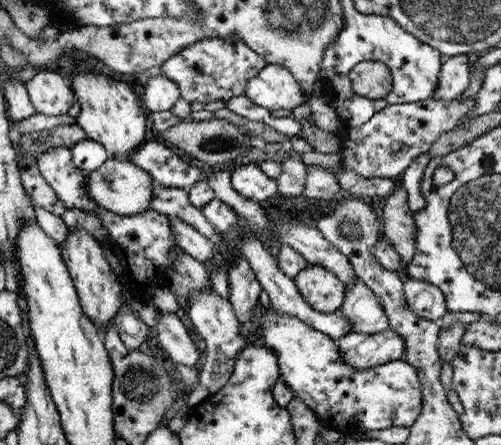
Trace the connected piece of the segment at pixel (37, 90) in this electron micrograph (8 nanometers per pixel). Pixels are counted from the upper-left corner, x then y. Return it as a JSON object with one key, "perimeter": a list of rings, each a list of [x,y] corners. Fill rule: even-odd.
{"perimeter":[[[52,70],[32,71],[23,84],[33,109],[44,116],[67,115],[76,101],[70,81]]]}

